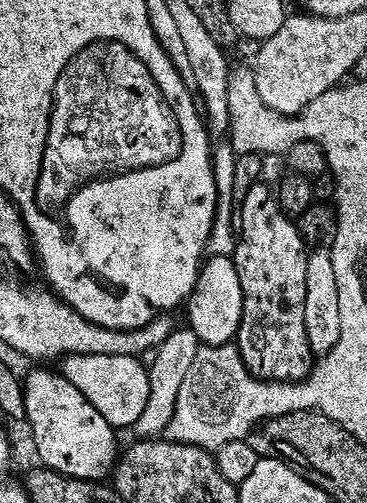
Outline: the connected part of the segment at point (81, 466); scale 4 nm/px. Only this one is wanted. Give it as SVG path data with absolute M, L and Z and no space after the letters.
M36 367L28 377L25 376L24 382L24 399L26 401L26 421L30 423L32 429L32 439L36 451L41 459L39 461L45 468L52 469L56 473L62 474L69 480L86 481L97 483L108 476L115 470L120 450L118 451L118 433L112 428L112 425L102 418L102 415L90 406L89 400L86 399L78 387L74 387L69 380L63 377L63 374L54 374L46 371L44 367Z

